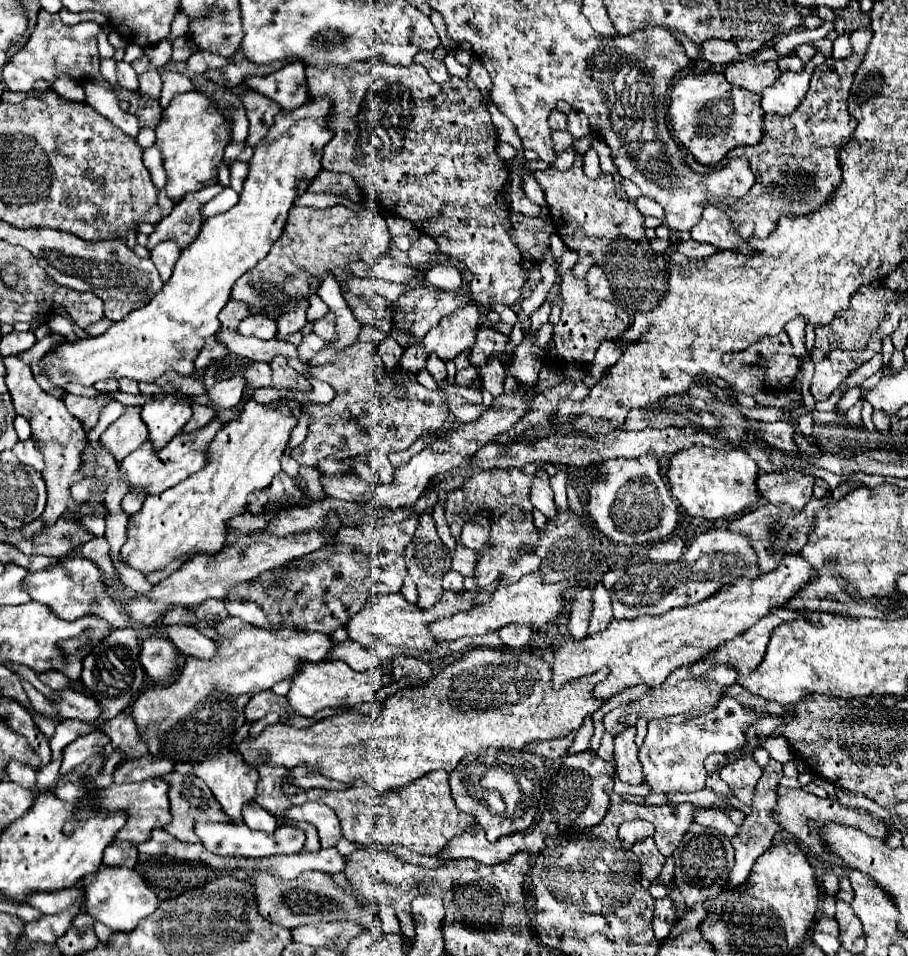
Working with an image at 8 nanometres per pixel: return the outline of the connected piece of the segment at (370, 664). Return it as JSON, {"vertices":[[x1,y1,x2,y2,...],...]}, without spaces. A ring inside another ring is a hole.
{"vertices":[[344,641,337,644,328,653,330,661,342,660,348,663,354,671,368,671,380,666,380,660,372,649,362,649,362,645,354,641]]}

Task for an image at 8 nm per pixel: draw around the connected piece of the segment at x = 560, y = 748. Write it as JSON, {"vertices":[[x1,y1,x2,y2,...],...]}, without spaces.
{"vertices":[[570,731,568,735,564,735,560,739,554,739,554,741,536,741,536,743,530,743,526,749,528,751,536,751,538,755,542,755,546,759,560,759,560,757,566,755,570,745,574,743,574,737,576,737,576,731]]}

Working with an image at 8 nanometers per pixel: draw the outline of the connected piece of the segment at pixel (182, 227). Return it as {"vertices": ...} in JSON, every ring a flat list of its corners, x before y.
{"vertices":[[212,185,202,189,202,193,188,193,186,197,182,197,182,201,174,205,172,213,156,225,154,233,150,235,148,249,166,239,174,239,182,247,190,245,190,241,194,241,200,229,200,205,210,201,220,191,222,191,220,185]]}

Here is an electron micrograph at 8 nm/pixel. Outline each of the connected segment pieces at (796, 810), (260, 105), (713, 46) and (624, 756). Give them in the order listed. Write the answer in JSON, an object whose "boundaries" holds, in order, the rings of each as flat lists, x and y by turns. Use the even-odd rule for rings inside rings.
{"boundaries":[[[782,785,778,787,778,795,780,795,780,799,778,799,778,807,774,809,774,819,782,825,782,828,792,833,796,839,800,839,810,851,832,865,844,867,844,861,836,853,830,853,826,843,822,841,822,833,824,833,824,827,828,823,838,823,838,825,862,829,866,835,878,837,882,841,886,841,888,835,890,835,890,829,882,819,874,819,868,811,852,809,852,807,846,807,846,805,842,805,838,801,832,801,832,797,820,799,820,797,816,797,816,795,812,795,812,793,804,791,804,789,786,789],[810,821,814,823,814,829,810,829]],[[248,91,242,97,242,103,244,103,246,115,250,121,246,147,256,147,258,141,262,141,266,137,266,133,270,131,270,127,274,125,274,117,280,111,280,107,272,99,268,99,256,91]],[[712,39,702,45,700,59,710,61,712,65,730,65,734,61,742,59,742,53,738,51,738,45,734,41,724,39]],[[628,727,614,739,614,759,620,781,628,785,642,785,642,765,638,759,638,747,634,743,636,727]]]}

